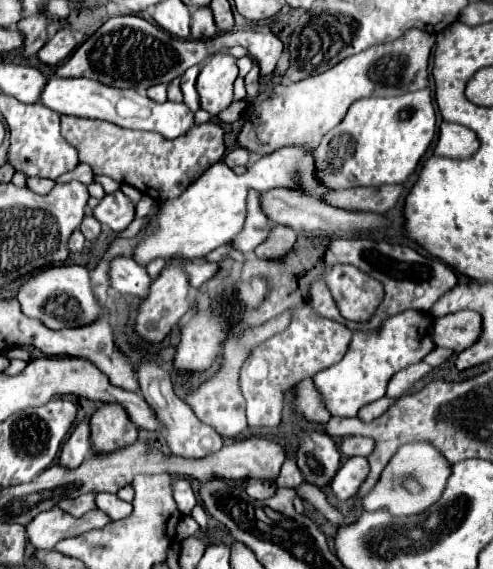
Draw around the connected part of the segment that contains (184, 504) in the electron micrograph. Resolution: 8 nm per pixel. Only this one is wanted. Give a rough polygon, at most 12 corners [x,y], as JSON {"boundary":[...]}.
{"boundary":[[175,481],[173,497],[183,515],[197,505],[193,487]]}

